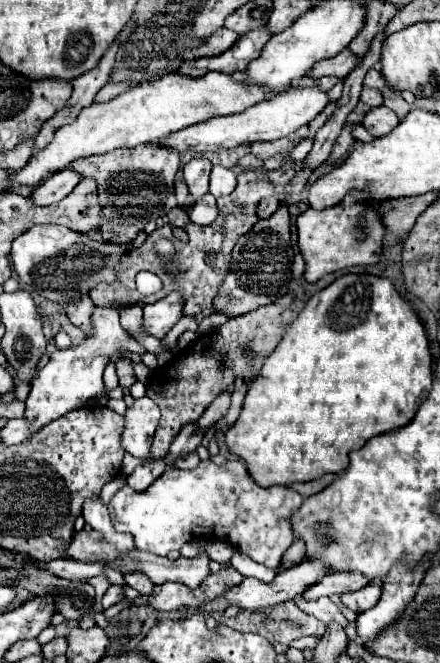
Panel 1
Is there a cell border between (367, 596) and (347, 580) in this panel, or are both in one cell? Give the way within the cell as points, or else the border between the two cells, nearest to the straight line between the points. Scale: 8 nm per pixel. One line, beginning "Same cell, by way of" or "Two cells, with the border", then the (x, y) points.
Two cells, with the border (340, 596), (349, 592), (359, 591), (360, 589), (362, 589), (362, 587), (366, 587), (366, 585), (371, 585), (372, 581)

